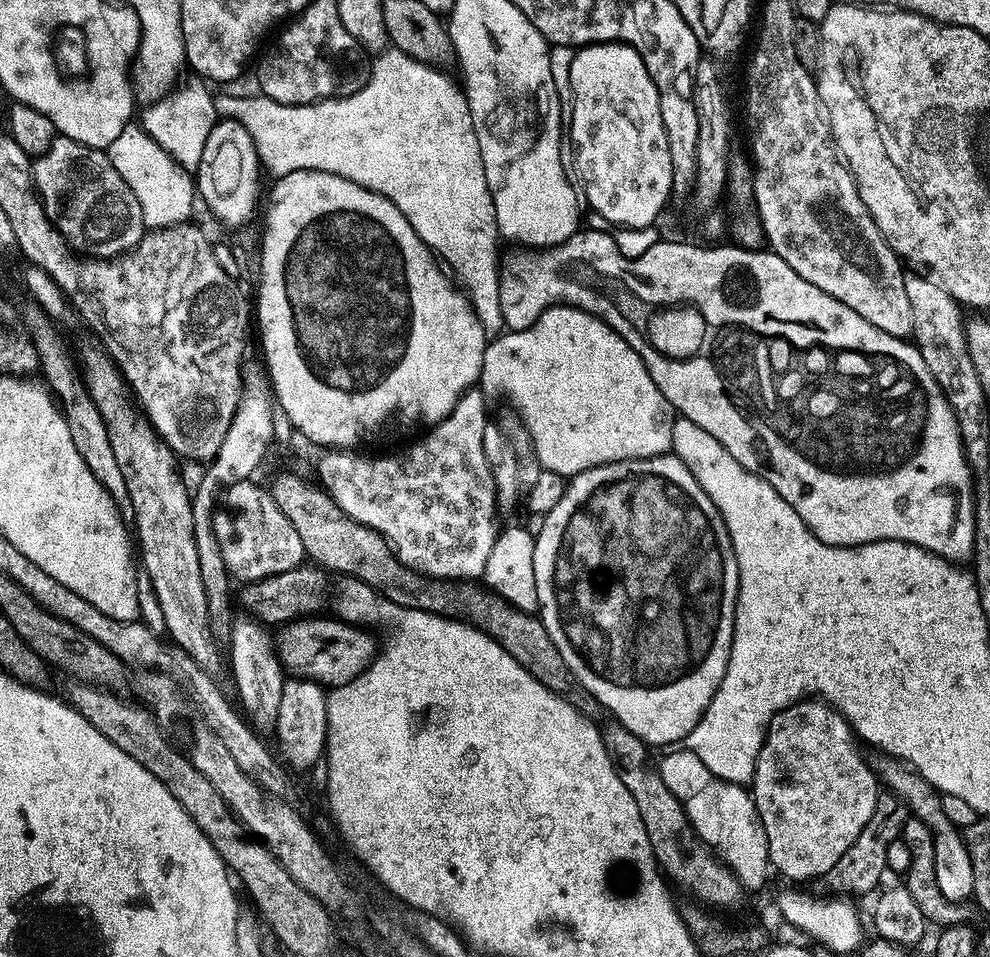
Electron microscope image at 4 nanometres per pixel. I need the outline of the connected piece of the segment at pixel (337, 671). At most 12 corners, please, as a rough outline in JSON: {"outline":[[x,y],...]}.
{"outline":[[339,618],[275,633],[285,673],[329,689],[361,676],[378,644]]}

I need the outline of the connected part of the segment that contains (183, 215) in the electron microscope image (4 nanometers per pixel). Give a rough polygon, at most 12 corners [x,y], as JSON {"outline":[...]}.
{"outline":[[129,126],[106,150],[149,229],[186,224],[170,154]]}

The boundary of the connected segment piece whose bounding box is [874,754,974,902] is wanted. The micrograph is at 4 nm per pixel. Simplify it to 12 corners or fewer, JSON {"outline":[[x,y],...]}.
{"outline":[[887,754],[883,787],[932,831],[934,878],[967,901],[974,866],[945,801],[915,767]]}

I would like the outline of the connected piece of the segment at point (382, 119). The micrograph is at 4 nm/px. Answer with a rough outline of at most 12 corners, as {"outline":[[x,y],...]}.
{"outline":[[388,50],[314,104],[225,102],[272,178],[394,202],[505,331],[468,98]]}

